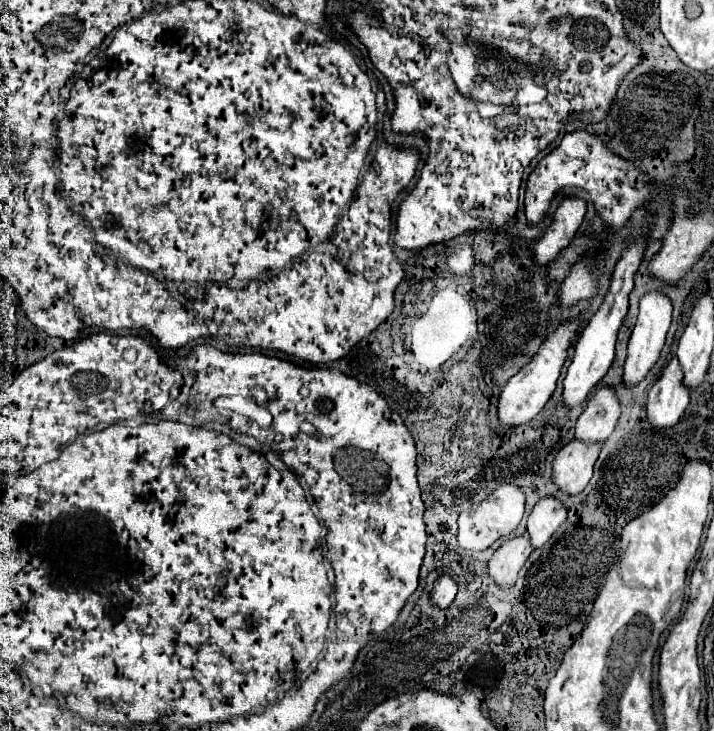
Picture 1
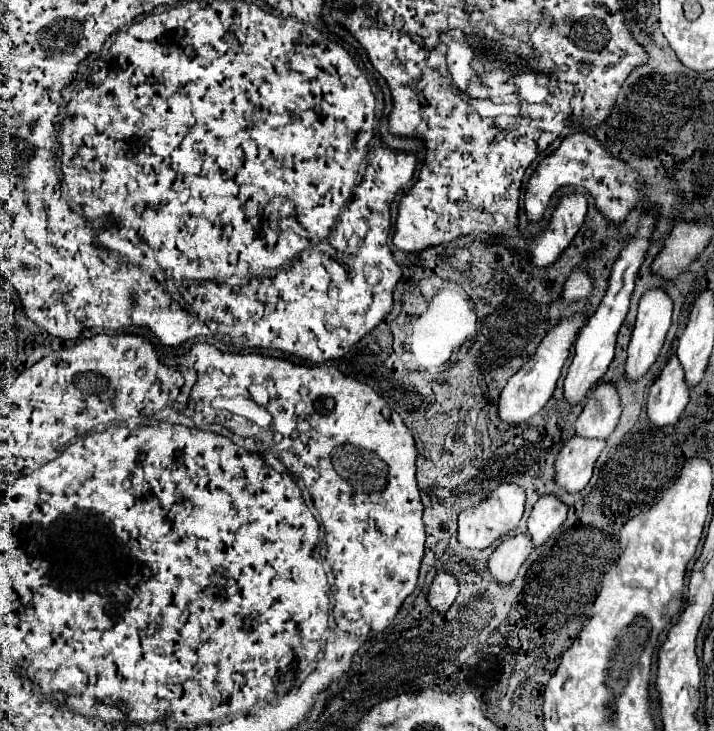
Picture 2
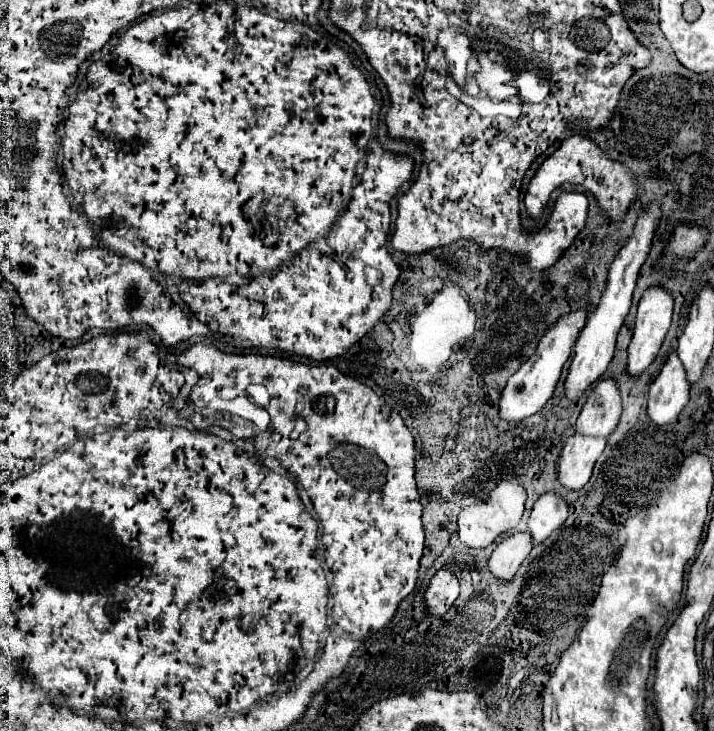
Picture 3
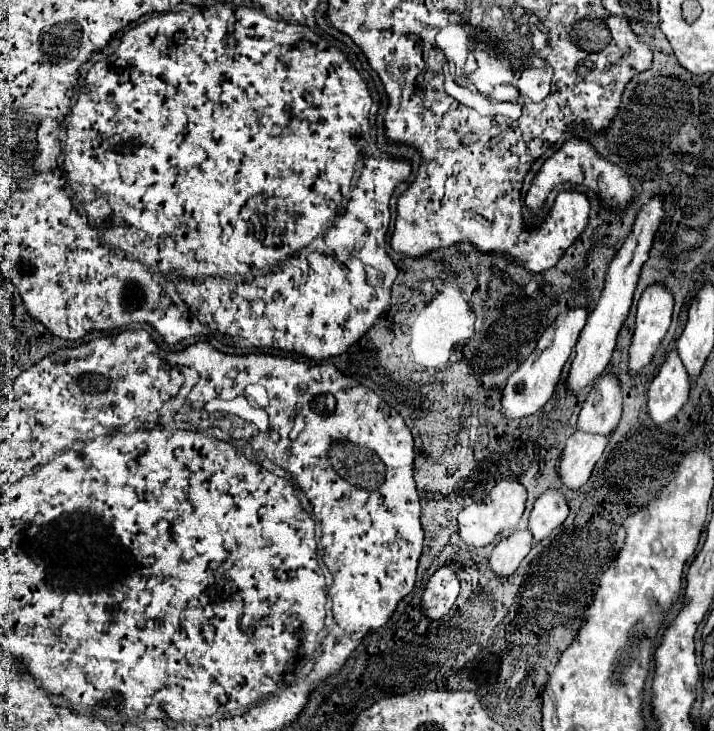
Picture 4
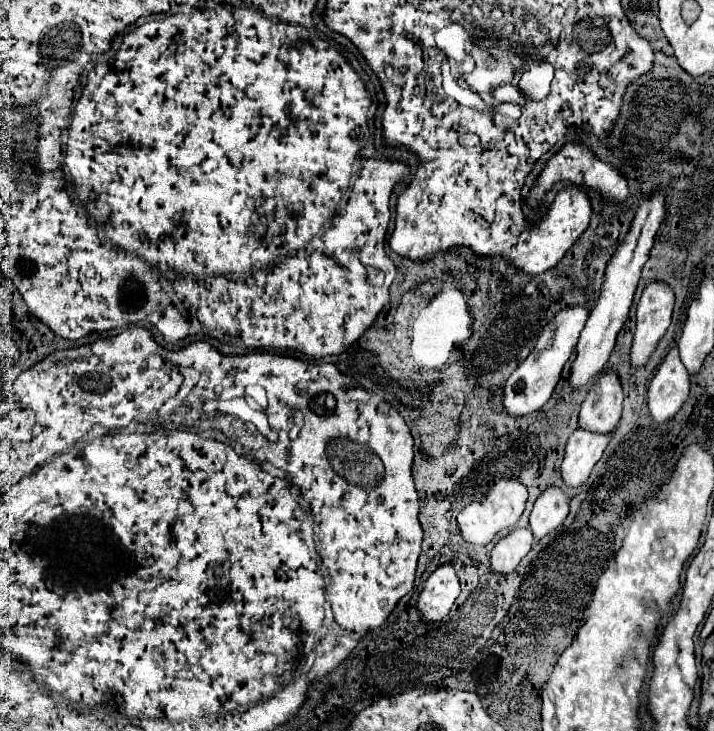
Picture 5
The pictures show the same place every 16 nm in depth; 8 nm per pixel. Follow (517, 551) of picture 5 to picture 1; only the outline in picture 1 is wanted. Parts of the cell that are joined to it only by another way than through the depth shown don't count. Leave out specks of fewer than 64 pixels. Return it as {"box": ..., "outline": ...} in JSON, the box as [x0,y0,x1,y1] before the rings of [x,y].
{"box":[488,536,532,590],"outline":[[[518,536],[504,542],[488,562],[490,580],[494,580],[496,586],[502,590],[510,590],[516,584],[516,576],[526,564],[530,552],[532,546],[526,536]]]}

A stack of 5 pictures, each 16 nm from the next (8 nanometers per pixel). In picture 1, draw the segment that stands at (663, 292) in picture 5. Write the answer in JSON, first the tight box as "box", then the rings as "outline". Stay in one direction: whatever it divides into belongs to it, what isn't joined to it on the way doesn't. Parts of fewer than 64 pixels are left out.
{"box":[622,292,672,388],"outline":[[[648,292],[640,300],[638,320],[636,320],[636,326],[634,326],[630,342],[628,342],[628,358],[624,362],[622,382],[624,382],[626,388],[638,386],[648,376],[648,372],[654,368],[654,364],[658,362],[660,350],[662,350],[664,340],[666,340],[666,332],[670,328],[670,318],[672,318],[672,302],[664,294],[660,294],[660,292]]]}

